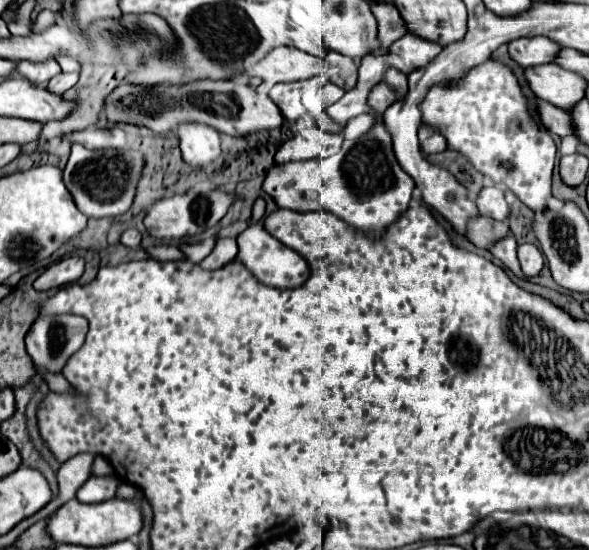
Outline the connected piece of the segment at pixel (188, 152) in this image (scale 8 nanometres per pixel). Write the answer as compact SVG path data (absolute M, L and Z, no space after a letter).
M185 123L177 129L183 161L193 167L205 167L221 155L221 135L203 123Z

